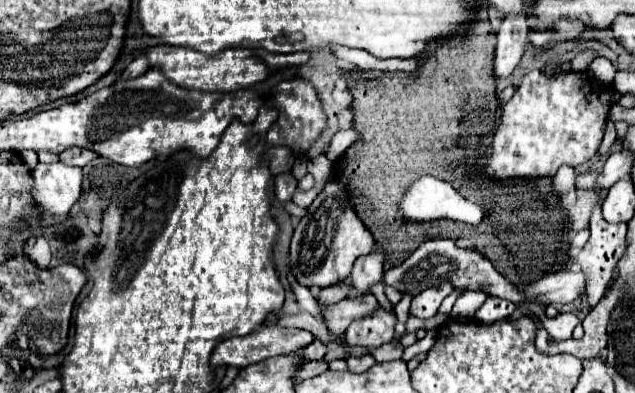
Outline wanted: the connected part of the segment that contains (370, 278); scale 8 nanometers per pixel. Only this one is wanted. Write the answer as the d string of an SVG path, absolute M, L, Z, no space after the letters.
M376 248L370 254L356 260L354 270L350 274L352 288L360 292L368 292L372 284L382 280L382 274L384 274L384 252Z

